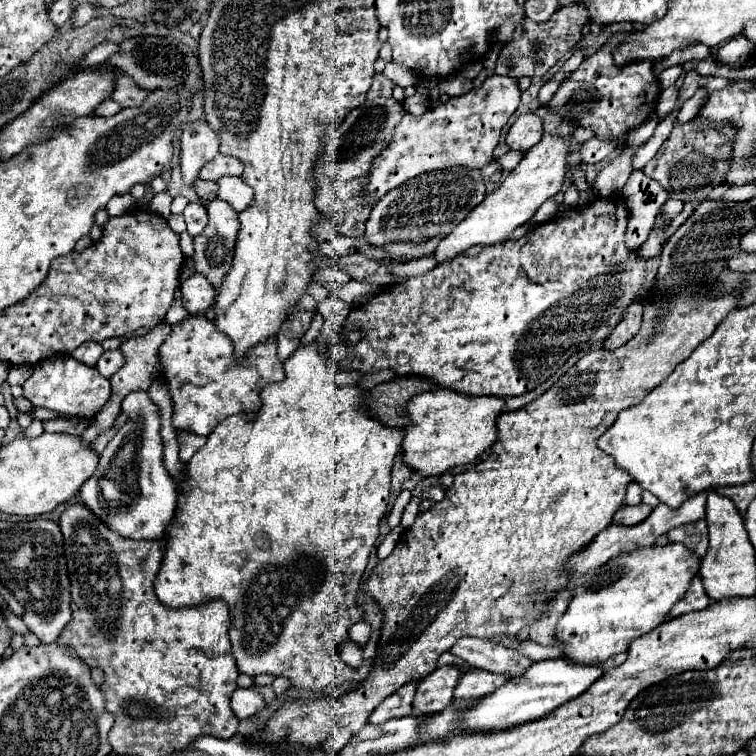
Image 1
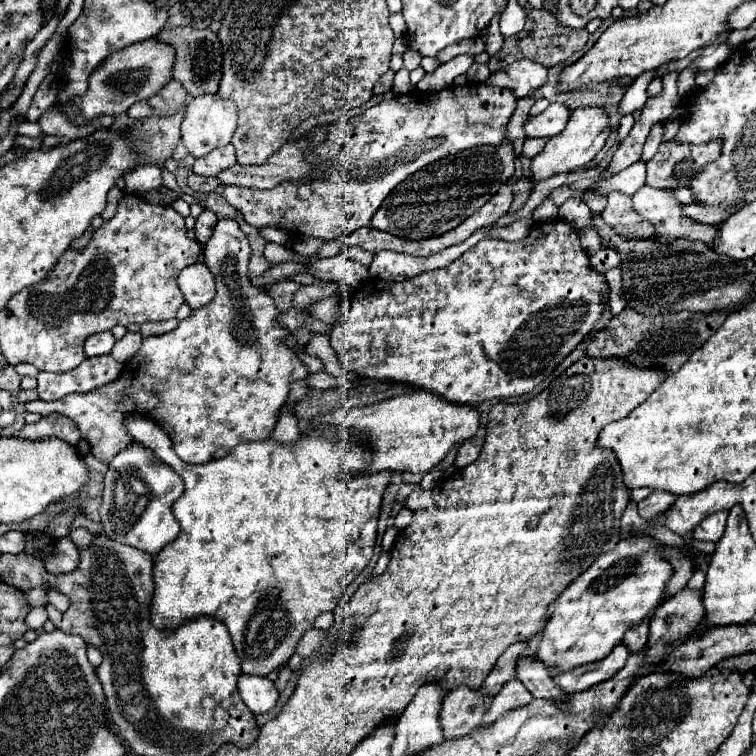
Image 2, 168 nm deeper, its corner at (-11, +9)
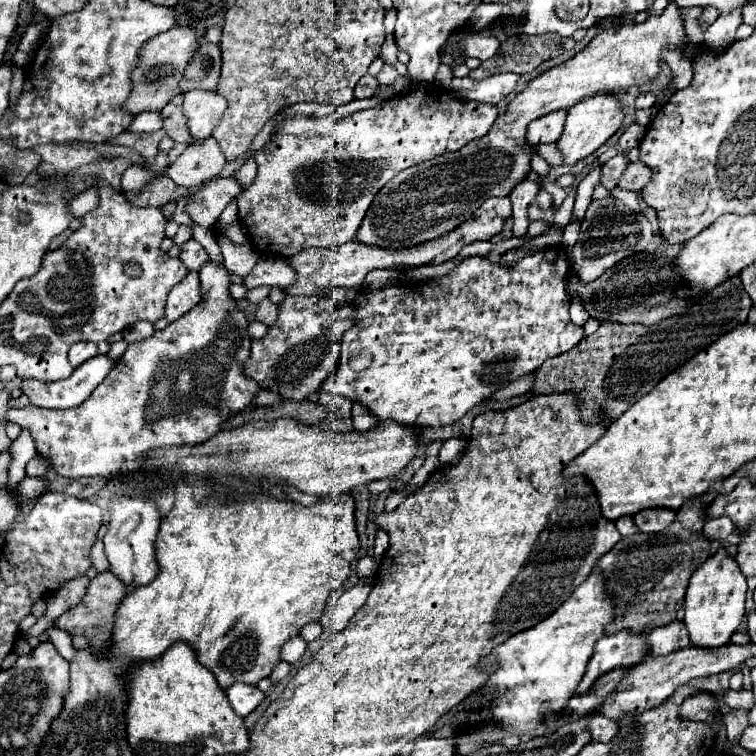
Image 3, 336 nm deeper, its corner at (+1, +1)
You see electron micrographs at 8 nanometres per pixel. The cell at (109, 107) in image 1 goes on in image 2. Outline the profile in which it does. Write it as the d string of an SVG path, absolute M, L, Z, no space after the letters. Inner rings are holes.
M136 102L130 110L128 110L128 116L130 118L136 118L136 120L140 120L140 118L150 118L154 114L154 110L152 110L152 106L148 104L148 102Z

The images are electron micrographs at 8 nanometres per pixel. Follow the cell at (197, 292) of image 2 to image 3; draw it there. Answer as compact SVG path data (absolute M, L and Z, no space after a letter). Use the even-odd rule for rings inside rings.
M188 272L184 276L184 280L174 286L168 294L168 302L166 302L166 318L172 322L176 318L180 318L182 314L186 314L188 310L192 310L198 302L202 300L200 296L200 280L198 280L198 272Z

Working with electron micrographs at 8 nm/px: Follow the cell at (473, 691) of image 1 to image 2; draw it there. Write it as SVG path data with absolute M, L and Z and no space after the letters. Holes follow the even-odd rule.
M452 690L444 698L440 710L440 726L444 732L444 740L454 740L472 734L480 726L480 720L490 708L490 704L492 698L482 696L480 690Z

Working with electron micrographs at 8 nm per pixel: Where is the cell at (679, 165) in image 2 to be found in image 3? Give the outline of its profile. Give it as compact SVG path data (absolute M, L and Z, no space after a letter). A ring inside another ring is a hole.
M632 162L632 164L626 168L624 176L620 178L618 188L622 188L622 190L634 190L634 192L640 192L640 190L648 184L648 180L650 180L650 178L652 178L652 170L650 170L646 164Z

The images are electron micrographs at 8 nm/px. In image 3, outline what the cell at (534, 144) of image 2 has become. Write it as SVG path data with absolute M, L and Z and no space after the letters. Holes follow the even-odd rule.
M540 144L540 146L536 146L536 150L548 164L562 164L562 156L554 144Z

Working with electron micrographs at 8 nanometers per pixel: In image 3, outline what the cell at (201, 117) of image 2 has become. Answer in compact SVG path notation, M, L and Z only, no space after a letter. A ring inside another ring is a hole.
M194 90L184 94L184 116L188 120L188 132L192 144L200 144L214 134L216 124L226 112L224 96L206 90Z

